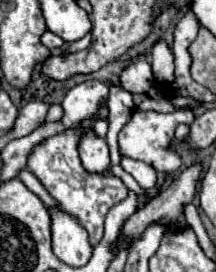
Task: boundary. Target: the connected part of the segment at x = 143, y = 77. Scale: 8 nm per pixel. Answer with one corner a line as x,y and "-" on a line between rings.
138,56
128,68
122,70
120,80
128,92
136,94
136,92
148,92
148,88
154,82
154,76
152,76
152,68
146,62
146,58

